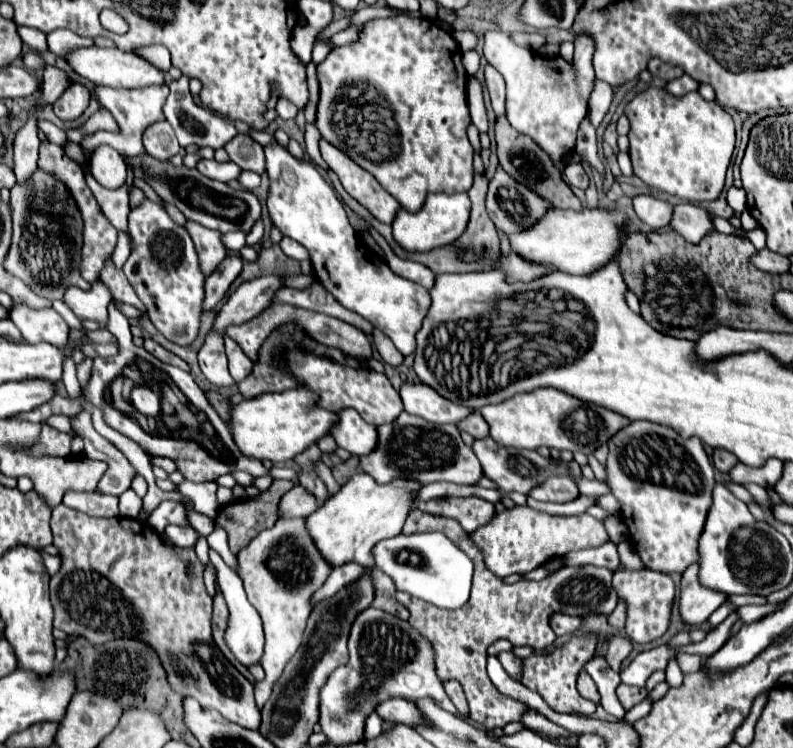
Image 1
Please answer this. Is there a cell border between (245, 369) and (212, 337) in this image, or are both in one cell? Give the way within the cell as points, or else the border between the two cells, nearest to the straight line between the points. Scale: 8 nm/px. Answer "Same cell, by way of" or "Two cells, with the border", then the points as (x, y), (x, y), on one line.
Two cells, with the border (225, 335), (224, 346), (225, 353), (227, 354), (228, 359), (228, 370), (231, 374), (231, 377), (233, 377), (236, 383)

